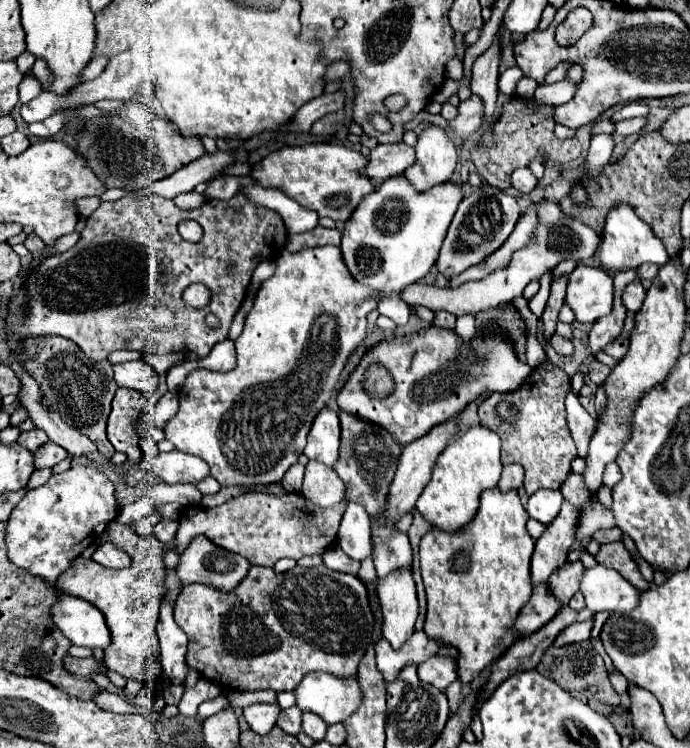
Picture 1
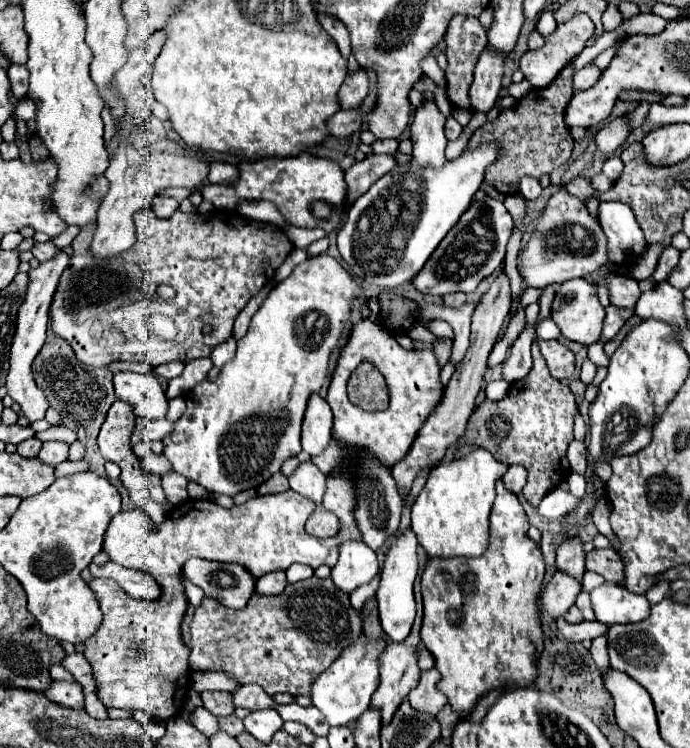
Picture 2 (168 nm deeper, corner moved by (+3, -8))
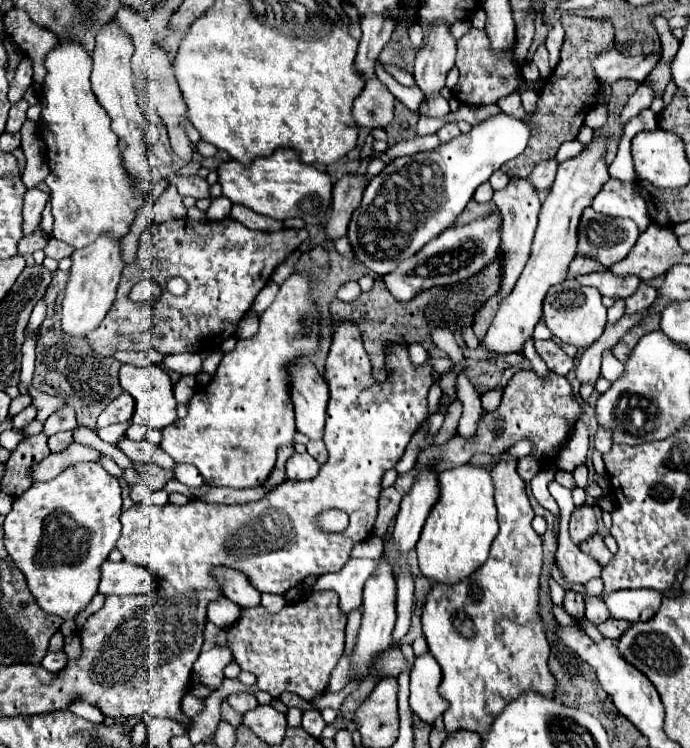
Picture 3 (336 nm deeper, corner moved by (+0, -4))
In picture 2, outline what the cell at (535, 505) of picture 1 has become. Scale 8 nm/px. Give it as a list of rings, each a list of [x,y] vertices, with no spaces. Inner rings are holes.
[[[553,489],[549,491],[543,501],[539,503],[539,513],[545,517],[545,519],[557,519],[557,517],[563,517],[565,513],[569,513],[569,509],[573,509],[573,505],[577,505],[577,497],[573,497],[571,493],[563,491],[563,489]]]

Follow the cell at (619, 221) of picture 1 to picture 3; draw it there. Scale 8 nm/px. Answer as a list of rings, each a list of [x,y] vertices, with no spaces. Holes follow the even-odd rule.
[[[610,179],[608,185],[594,197],[592,209],[598,213],[614,215],[614,217],[628,217],[634,219],[638,225],[638,231],[644,233],[650,225],[650,217],[646,213],[646,203],[636,193],[636,183],[620,183],[616,179]]]

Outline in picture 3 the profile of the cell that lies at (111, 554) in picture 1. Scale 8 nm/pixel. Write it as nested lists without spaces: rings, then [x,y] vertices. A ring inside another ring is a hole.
[[[104,561],[100,593],[104,595],[142,595],[150,591],[158,591],[160,581],[144,567],[120,561]]]

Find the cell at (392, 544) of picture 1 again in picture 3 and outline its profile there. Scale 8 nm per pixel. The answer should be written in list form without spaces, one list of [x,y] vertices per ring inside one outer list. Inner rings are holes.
[[[310,441],[306,447],[308,447],[308,453],[318,463],[326,463],[326,445],[324,445],[324,441]]]

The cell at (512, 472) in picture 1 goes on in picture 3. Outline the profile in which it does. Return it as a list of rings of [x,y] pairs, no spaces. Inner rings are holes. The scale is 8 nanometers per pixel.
[[[532,455],[518,461],[518,475],[524,483],[530,483],[530,479],[540,471],[540,461],[536,461]]]

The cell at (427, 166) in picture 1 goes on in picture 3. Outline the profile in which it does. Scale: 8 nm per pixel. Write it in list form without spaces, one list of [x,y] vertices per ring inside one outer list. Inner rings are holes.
[[[432,25],[428,43],[416,55],[416,85],[424,93],[424,103],[420,105],[420,117],[444,117],[448,113],[448,103],[440,95],[444,87],[446,73],[454,67],[456,41],[450,35],[450,25]]]

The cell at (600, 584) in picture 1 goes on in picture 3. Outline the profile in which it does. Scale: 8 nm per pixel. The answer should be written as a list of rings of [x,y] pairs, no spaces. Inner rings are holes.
[[[634,589],[634,591],[614,591],[608,595],[600,595],[606,603],[610,615],[614,619],[624,619],[630,623],[650,619],[662,601],[662,593],[650,589]]]

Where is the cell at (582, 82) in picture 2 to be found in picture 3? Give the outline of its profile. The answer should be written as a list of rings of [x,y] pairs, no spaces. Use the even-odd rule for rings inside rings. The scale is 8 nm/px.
[[[616,43],[608,45],[602,53],[598,53],[592,59],[592,71],[602,83],[614,83],[622,77],[634,79],[636,83],[642,83],[646,75],[654,69],[656,57],[626,57],[616,49]]]

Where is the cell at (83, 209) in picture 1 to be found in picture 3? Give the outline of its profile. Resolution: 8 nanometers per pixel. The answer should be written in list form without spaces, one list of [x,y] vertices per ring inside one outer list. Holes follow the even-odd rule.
[[[58,35],[58,45],[46,53],[44,67],[44,109],[40,113],[40,127],[44,131],[50,169],[46,185],[52,189],[52,237],[76,249],[92,243],[104,231],[122,239],[130,231],[138,209],[150,201],[150,195],[138,197],[132,189],[132,181],[128,181],[128,173],[122,173],[118,137],[110,129],[108,113],[104,113],[90,89],[92,57],[76,37]]]

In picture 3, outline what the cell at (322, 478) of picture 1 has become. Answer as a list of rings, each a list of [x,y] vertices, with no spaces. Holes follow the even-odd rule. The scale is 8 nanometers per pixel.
[[[294,453],[288,461],[286,461],[286,475],[292,481],[310,481],[318,475],[320,471],[320,463],[308,455],[308,453]]]

